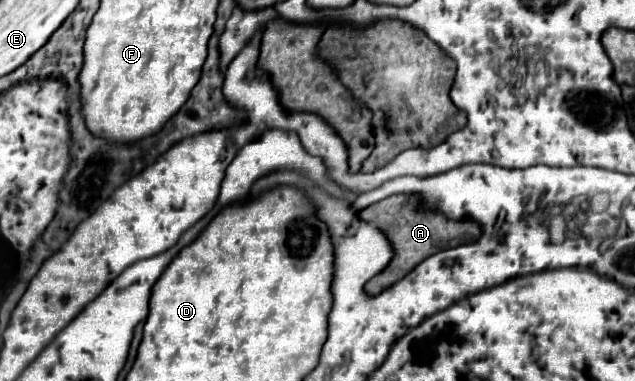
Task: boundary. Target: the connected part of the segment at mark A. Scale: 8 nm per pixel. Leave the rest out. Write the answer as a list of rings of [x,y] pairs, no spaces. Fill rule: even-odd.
[[[404,194],[390,196],[386,200],[378,202],[378,204],[372,204],[368,208],[360,210],[358,218],[362,218],[364,222],[376,224],[378,230],[384,232],[384,236],[388,238],[388,242],[392,244],[392,250],[394,250],[390,264],[366,282],[364,290],[370,296],[376,296],[384,288],[396,284],[400,278],[404,278],[410,270],[414,270],[428,256],[436,254],[440,250],[446,250],[446,248],[454,248],[454,246],[460,246],[460,244],[474,242],[480,236],[478,224],[474,224],[470,220],[464,220],[464,222],[446,220],[442,214],[436,214],[436,212],[420,212],[420,210],[416,210],[416,196],[404,196]],[[400,248],[402,248],[402,252],[400,252]]]

